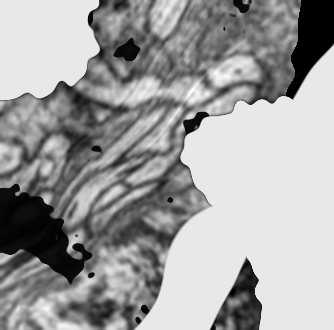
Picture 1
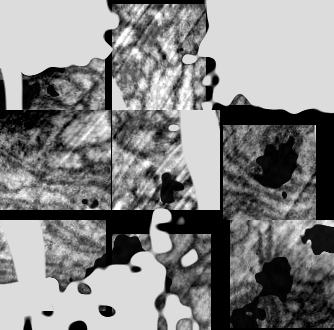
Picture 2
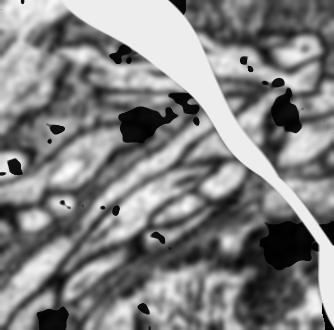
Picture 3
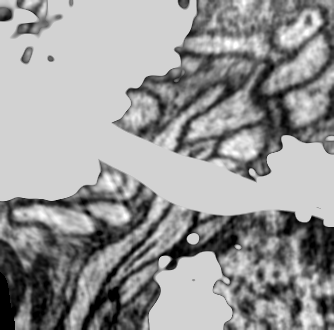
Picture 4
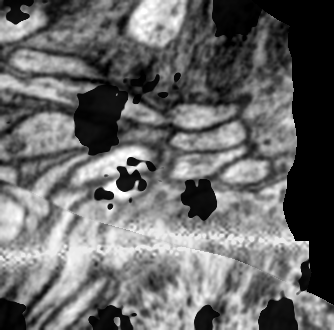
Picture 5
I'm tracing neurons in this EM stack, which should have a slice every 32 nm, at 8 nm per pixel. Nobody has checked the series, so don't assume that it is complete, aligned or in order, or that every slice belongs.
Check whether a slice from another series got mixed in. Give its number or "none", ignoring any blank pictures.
2

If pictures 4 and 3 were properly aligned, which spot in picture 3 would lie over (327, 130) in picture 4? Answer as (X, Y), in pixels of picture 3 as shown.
(297, 178)

